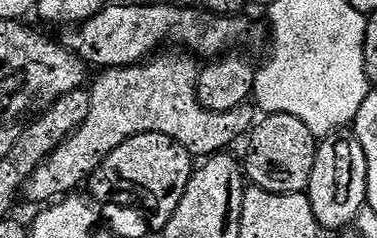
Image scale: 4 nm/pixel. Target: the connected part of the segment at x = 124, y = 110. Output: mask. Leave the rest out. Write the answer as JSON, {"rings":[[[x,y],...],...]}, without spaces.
{"rings":[[[182,50],[166,51],[155,54],[140,64],[129,64],[126,68],[108,68],[101,73],[102,77],[95,82],[94,88],[89,89],[91,109],[88,118],[62,144],[56,146],[56,150],[52,150],[46,161],[28,178],[24,187],[24,196],[27,196],[32,203],[38,204],[37,206],[46,206],[69,197],[73,193],[70,192],[73,188],[78,188],[81,184],[83,187],[89,181],[94,171],[104,162],[104,158],[108,158],[108,154],[116,150],[116,146],[128,142],[128,138],[133,136],[164,134],[180,142],[180,146],[184,146],[184,150],[188,150],[191,157],[209,158],[230,150],[242,135],[246,136],[255,127],[256,117],[254,118],[253,107],[243,106],[231,112],[213,112],[205,108],[198,97],[199,61]]]}

